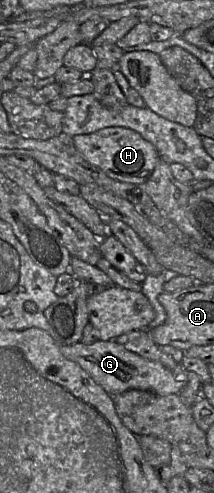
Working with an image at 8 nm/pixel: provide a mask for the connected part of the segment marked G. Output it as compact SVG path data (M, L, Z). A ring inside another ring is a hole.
M97 340L89 345L78 342L61 346L60 351L65 358L81 366L98 385L112 396L126 390L144 390L165 396L178 394L185 385L184 381L175 378L172 370L157 361L146 359L127 350L115 340Z

